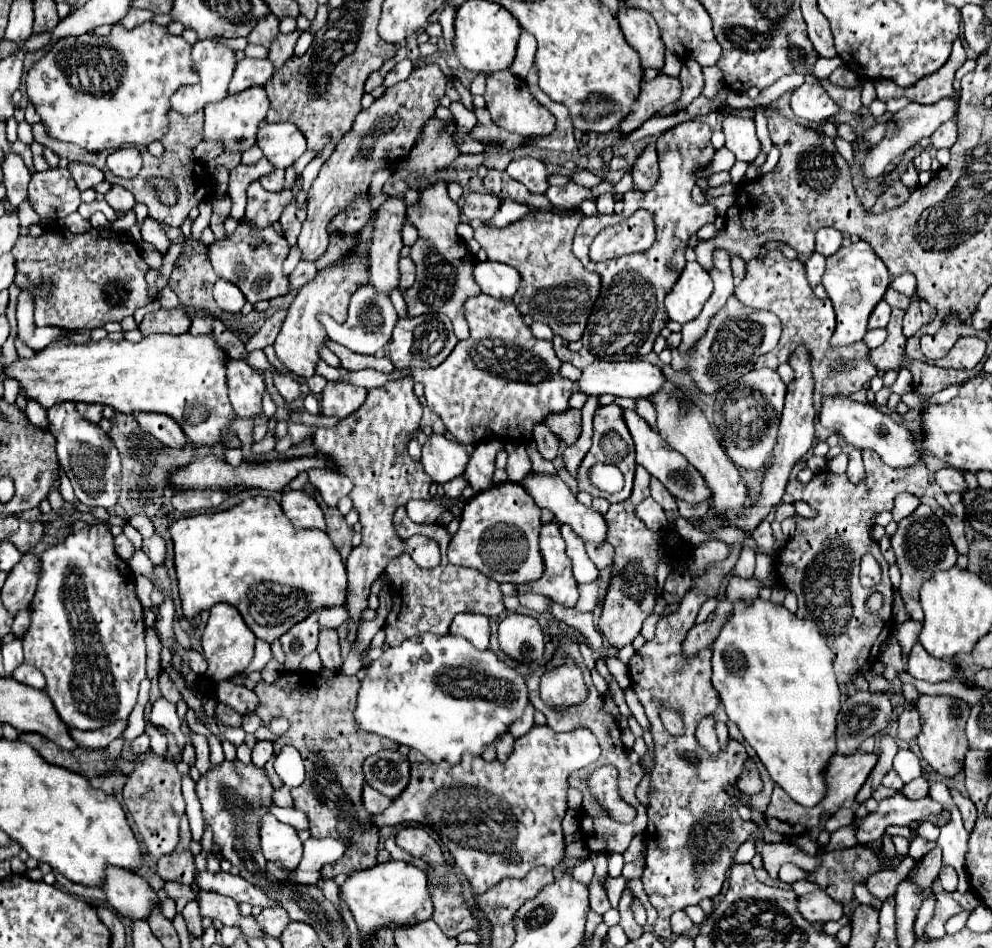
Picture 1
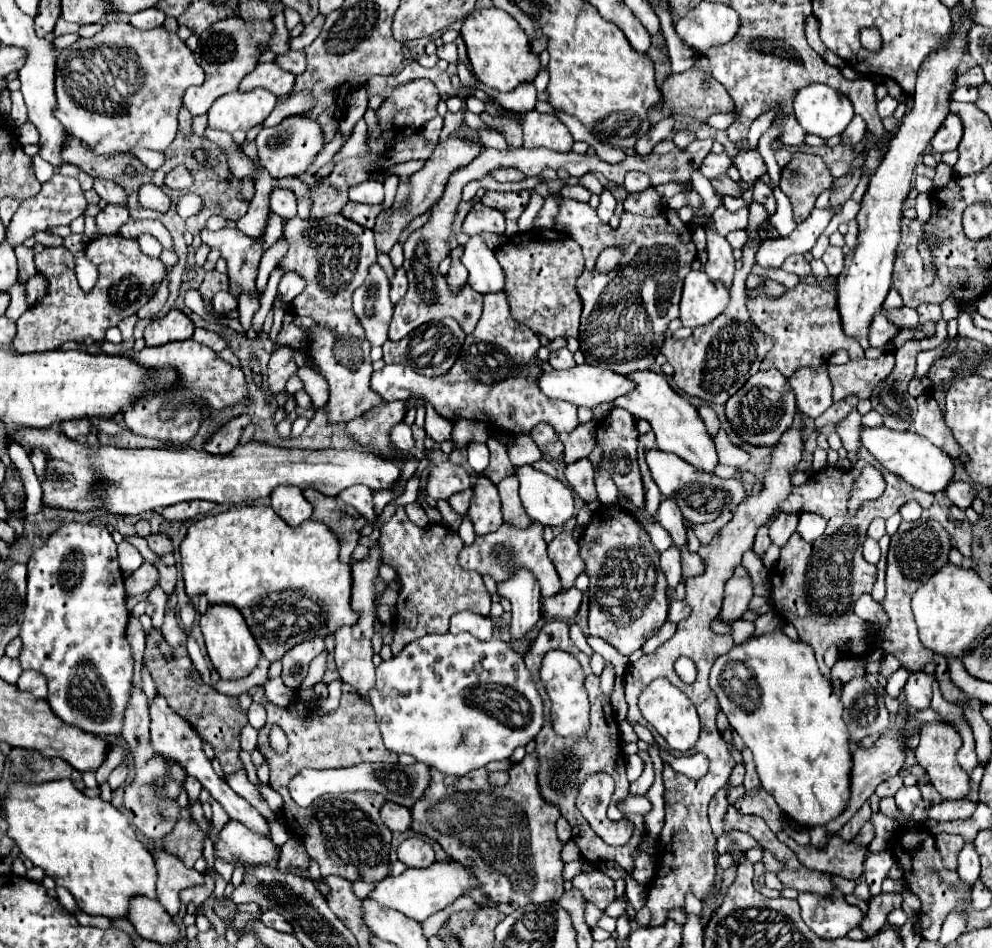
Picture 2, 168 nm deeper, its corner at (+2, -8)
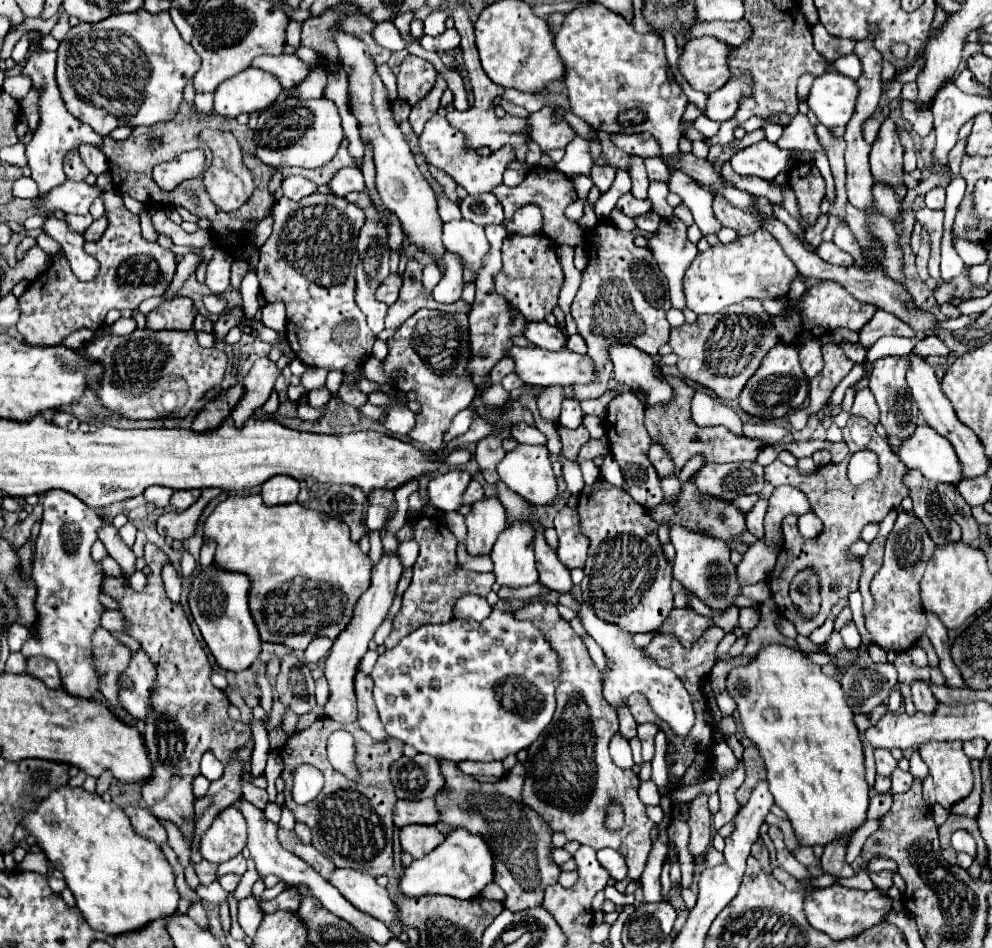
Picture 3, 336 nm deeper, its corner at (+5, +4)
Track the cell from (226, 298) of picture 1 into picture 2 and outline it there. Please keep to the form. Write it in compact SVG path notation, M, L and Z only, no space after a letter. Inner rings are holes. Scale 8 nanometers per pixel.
M219 291L211 299L211 303L213 303L213 309L219 313L229 313L229 311L237 309L237 299L231 295L231 291Z

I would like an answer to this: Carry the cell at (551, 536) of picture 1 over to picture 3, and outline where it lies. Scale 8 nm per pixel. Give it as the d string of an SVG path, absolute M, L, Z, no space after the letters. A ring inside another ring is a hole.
M562 507L554 517L554 527L560 537L558 557L568 567L584 567L586 553L588 553L588 537L580 529L580 517L578 509L574 507Z

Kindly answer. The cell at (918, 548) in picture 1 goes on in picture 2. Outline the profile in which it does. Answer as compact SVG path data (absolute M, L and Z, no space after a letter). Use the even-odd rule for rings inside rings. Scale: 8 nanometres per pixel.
M917 519L917 521L903 521L897 529L897 533L891 537L889 555L887 555L887 595L883 599L883 607L889 613L889 625L883 633L879 633L879 647L891 655L895 655L901 665L905 665L911 671L923 669L927 663L931 663L933 653L929 649L923 649L917 625L911 611L911 595L915 589L919 589L927 579L937 573L943 565L949 563L949 551L951 551L951 537L949 533L933 519Z

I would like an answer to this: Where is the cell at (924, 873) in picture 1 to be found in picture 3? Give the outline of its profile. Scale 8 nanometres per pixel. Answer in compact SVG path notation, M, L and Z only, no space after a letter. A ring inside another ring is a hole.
M866 869L868 871L868 875L870 875L870 879L876 883L876 887L878 889L890 889L890 885L892 885L892 871L880 871L880 873L874 873L874 871L870 871L870 869Z

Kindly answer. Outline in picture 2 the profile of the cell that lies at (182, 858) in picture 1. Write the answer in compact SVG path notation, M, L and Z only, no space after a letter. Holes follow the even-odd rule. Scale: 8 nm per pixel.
M179 819L171 837L163 841L163 849L175 855L185 867L193 867L193 863L203 853L203 833L191 819Z

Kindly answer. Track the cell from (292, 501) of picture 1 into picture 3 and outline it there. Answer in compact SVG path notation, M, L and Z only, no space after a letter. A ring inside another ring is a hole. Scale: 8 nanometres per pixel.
M272 477L262 483L260 495L268 507L294 503L298 497L298 481L292 477Z

